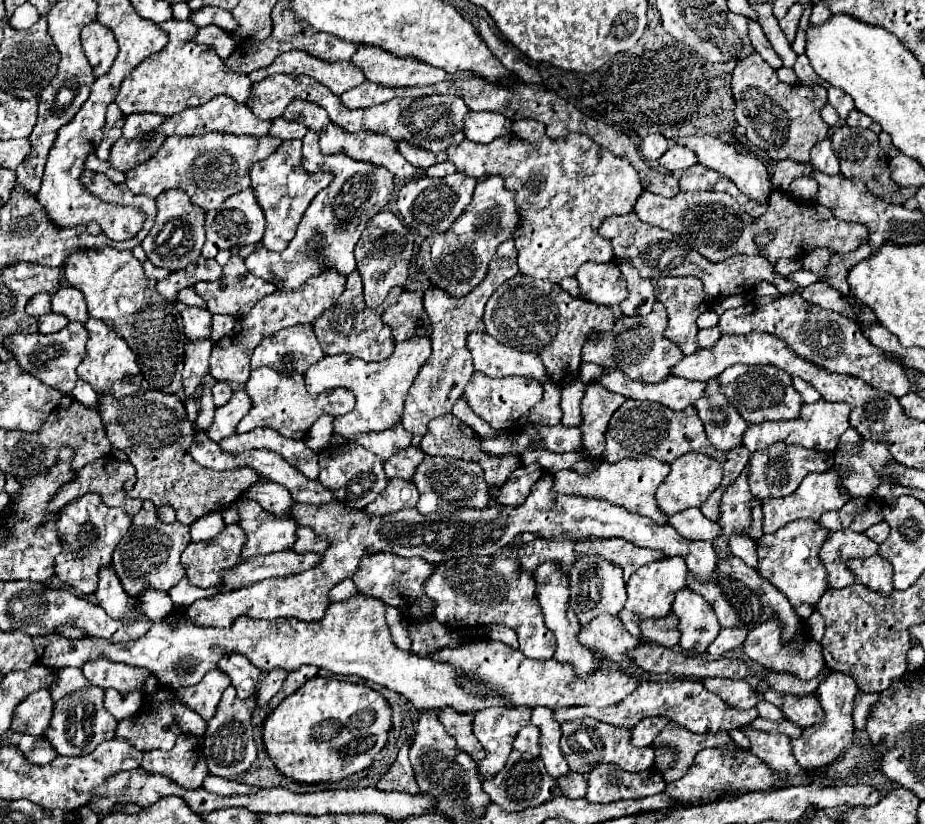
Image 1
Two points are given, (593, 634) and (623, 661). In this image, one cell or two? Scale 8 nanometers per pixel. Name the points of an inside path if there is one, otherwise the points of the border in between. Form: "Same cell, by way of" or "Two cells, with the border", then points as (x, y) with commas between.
Same cell, by way of (610, 647)

